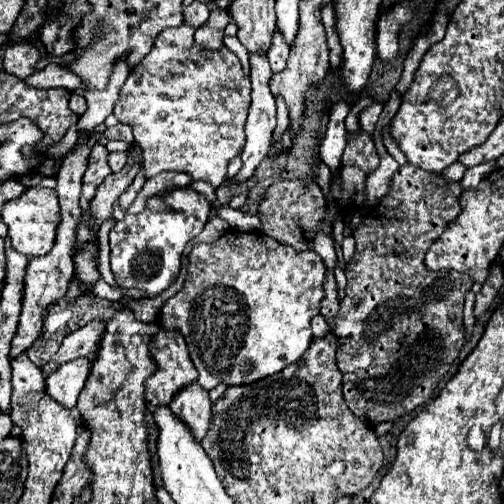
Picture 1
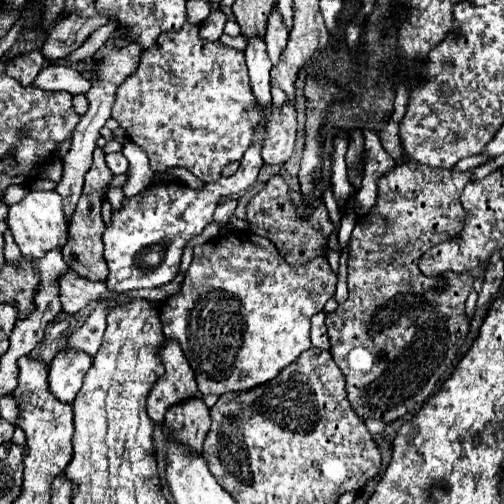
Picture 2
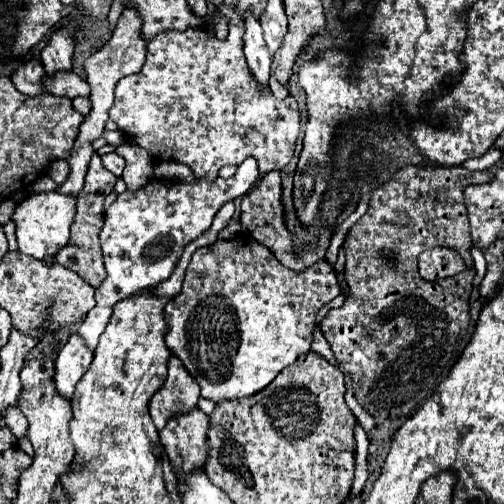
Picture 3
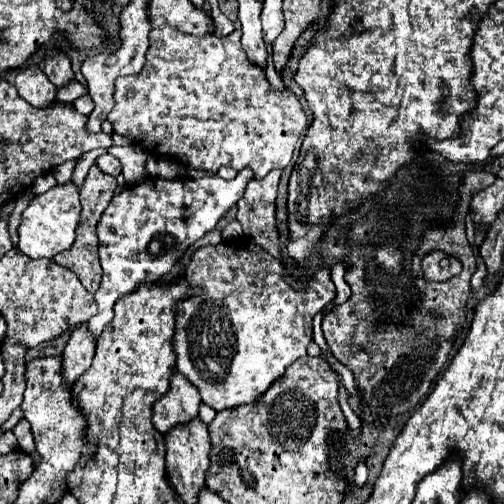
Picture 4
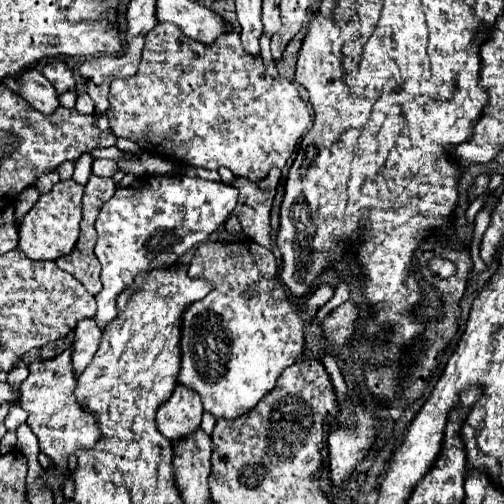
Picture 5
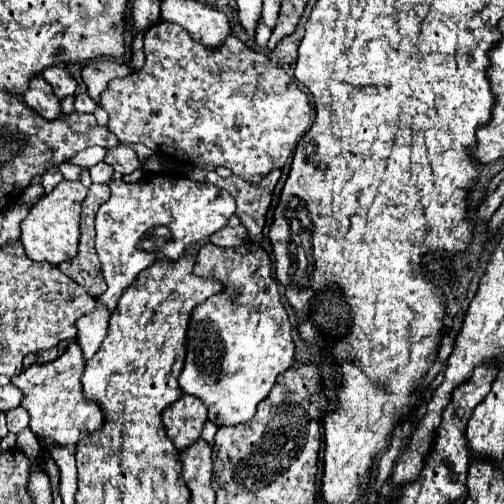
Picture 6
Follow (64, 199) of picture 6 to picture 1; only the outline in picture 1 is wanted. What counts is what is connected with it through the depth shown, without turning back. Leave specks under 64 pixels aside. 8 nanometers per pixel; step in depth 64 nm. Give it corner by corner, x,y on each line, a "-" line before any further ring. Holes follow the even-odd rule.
28,188
20,198
10,200
2,208
2,222
8,226
8,236
12,238
12,246
28,256
44,256
52,250
54,240
56,240
56,228
60,224
60,206
58,206
58,196
50,188

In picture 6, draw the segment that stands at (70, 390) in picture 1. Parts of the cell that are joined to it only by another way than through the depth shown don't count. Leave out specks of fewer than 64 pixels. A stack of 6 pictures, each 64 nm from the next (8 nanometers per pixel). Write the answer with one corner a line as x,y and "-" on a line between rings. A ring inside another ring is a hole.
96,302
96,310
82,316
78,322
76,322
76,328
78,328
78,342
82,346
82,352
84,352
84,358
92,358
102,340
106,338
106,330
108,330
108,320
110,320
110,312
102,308
100,302

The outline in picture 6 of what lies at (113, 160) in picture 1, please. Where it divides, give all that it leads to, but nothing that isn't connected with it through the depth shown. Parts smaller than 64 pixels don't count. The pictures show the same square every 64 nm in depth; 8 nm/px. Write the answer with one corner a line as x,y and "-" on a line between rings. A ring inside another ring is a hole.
100,162
100,164
96,164
96,166
90,168
90,178
92,178
92,182
96,182
96,184
108,182
108,180
112,178
112,174
114,174
114,170
112,170
106,162

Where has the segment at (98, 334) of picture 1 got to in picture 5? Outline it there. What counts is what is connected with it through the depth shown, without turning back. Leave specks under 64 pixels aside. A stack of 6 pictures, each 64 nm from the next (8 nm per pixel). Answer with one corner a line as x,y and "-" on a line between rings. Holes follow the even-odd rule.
144,174
128,188
116,188
112,200
108,200
96,218
96,256
102,264
102,292
96,296
98,314
96,322
104,328
114,314
114,300
126,290
134,276
150,272
154,268
172,266
178,258
196,246
200,240
208,240
224,220
236,208
238,190
222,182
210,182
190,176
156,176

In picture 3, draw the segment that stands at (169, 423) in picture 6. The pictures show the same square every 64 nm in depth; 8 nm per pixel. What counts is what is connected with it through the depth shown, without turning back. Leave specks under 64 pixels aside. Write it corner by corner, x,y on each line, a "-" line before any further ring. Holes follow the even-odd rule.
172,356
168,362
168,378
164,386
156,392
156,396
152,396
150,400
150,416
156,428
164,428
164,424
172,416
182,416
184,412
196,408
198,398
200,388
196,386
196,380
192,380
182,362

